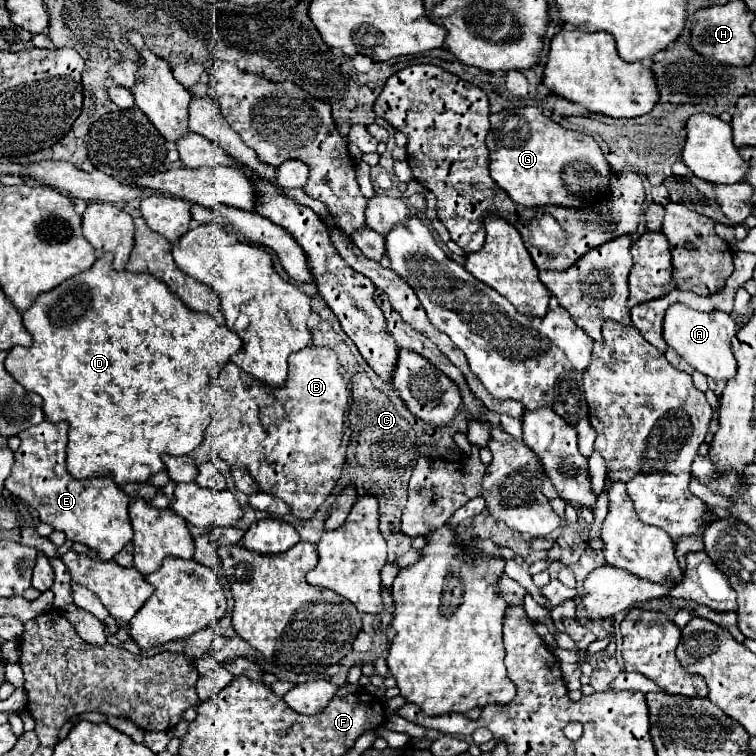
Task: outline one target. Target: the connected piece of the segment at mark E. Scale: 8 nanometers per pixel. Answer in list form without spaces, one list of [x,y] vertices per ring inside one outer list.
[[[48,420],[30,426],[28,430],[20,432],[20,448],[14,452],[14,466],[10,476],[4,482],[4,488],[22,498],[26,504],[30,504],[36,512],[38,518],[46,524],[50,524],[54,530],[62,530],[66,534],[66,540],[70,542],[80,542],[94,550],[98,554],[96,560],[100,562],[110,562],[130,540],[132,540],[132,526],[128,518],[128,502],[130,498],[114,484],[112,476],[102,476],[102,478],[88,478],[88,480],[78,480],[68,474],[66,470],[66,444],[68,444],[68,424],[58,422],[52,424]]]

